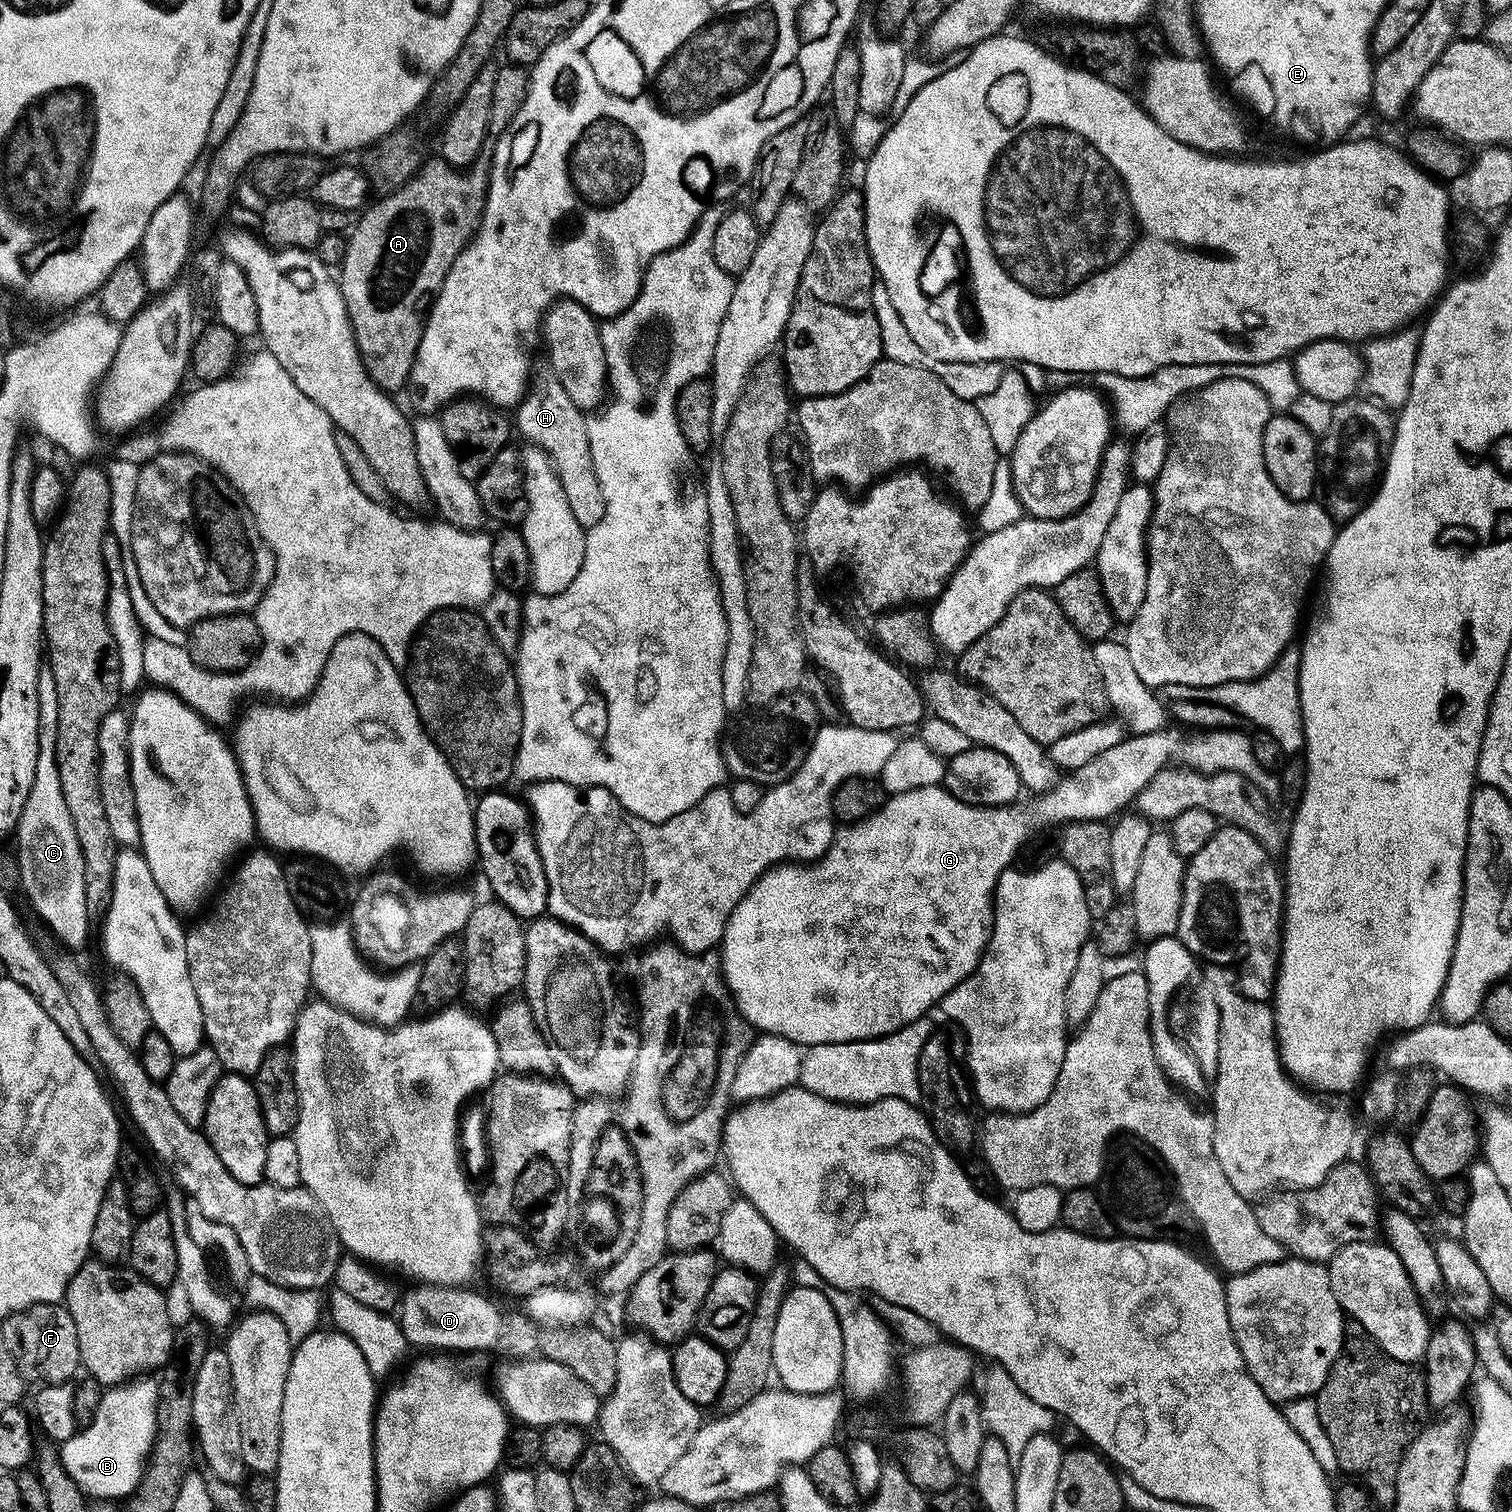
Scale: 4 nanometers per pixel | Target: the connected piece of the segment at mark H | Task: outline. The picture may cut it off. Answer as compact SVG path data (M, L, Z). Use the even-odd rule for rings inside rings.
M551 371L531 377L525 396L517 405L514 416L514 426L528 440L529 445L541 451L550 463L563 496L567 500L575 522L581 529L587 530L600 521L599 492L596 475L592 468L588 441L584 436L584 424L581 411L570 402L569 395L562 389Z

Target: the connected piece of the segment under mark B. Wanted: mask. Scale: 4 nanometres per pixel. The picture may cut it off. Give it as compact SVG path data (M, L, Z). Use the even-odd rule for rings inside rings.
M133 1378L123 1384L109 1387L101 1395L100 1404L91 1420L87 1421L76 1435L63 1441L61 1448L64 1449L59 1450L58 1457L85 1497L96 1496L92 1498L100 1502L120 1502L131 1495L144 1474L148 1453L152 1451L152 1443L156 1440L156 1400L159 1396L160 1385L152 1378Z

